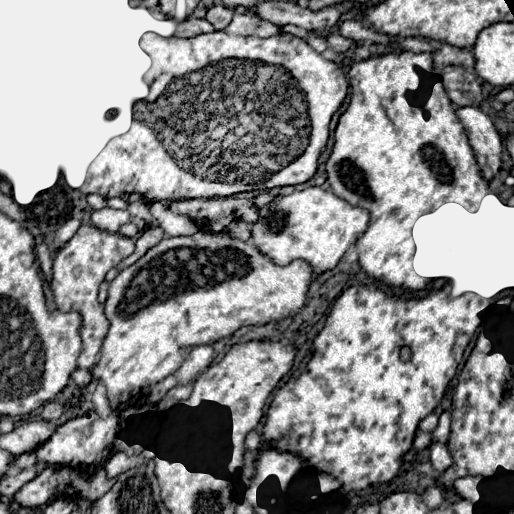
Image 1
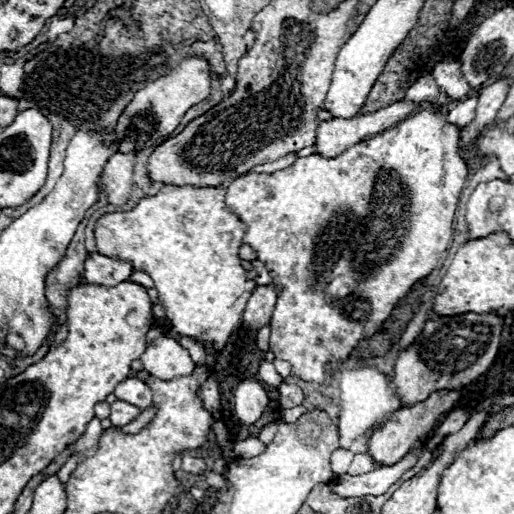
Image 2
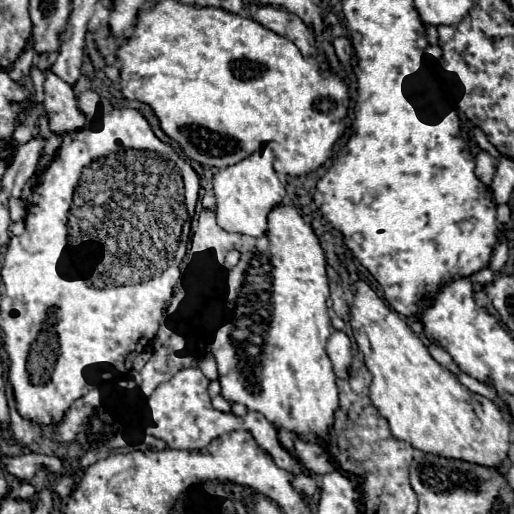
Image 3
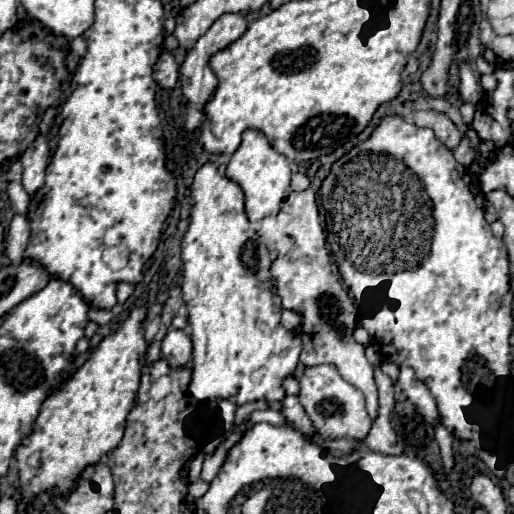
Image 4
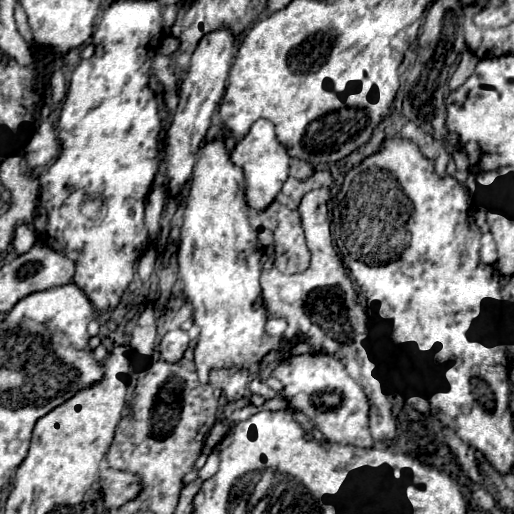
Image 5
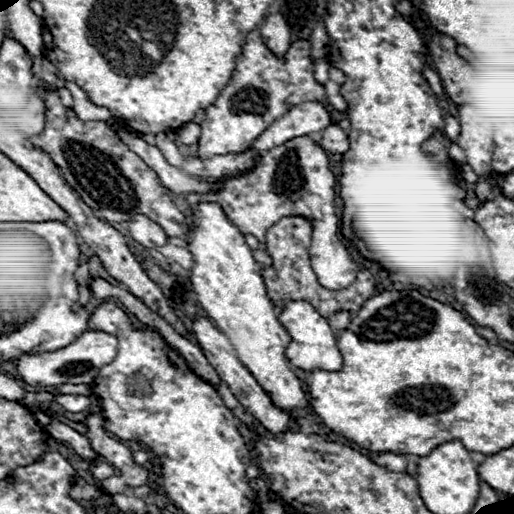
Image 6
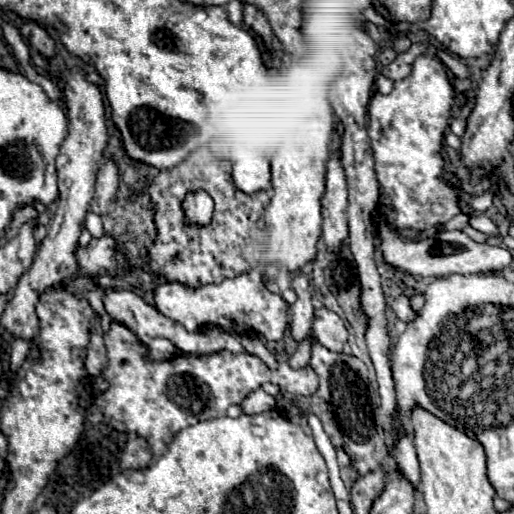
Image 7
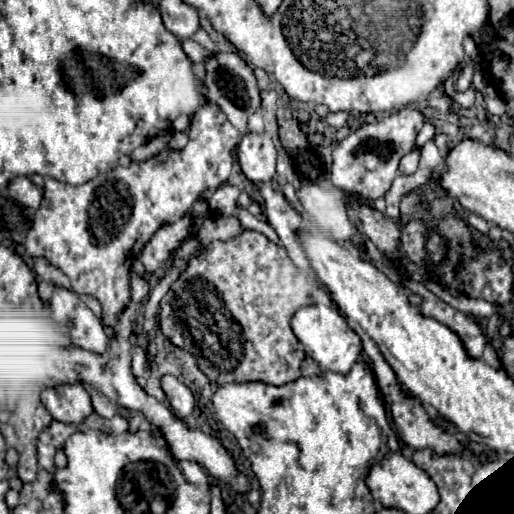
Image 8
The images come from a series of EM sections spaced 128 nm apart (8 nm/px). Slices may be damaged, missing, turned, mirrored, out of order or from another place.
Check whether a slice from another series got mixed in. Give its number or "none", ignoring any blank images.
2

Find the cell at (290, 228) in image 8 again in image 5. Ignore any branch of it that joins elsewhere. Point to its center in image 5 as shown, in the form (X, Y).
(171, 410)

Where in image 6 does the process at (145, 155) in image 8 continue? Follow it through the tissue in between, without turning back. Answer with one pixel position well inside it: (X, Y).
(188, 133)

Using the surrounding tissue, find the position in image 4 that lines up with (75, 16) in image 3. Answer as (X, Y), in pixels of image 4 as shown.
(440, 7)

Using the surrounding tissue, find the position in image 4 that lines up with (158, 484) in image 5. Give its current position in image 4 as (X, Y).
(154, 494)

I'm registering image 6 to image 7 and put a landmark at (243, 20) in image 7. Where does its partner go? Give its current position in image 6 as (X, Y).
(387, 451)

